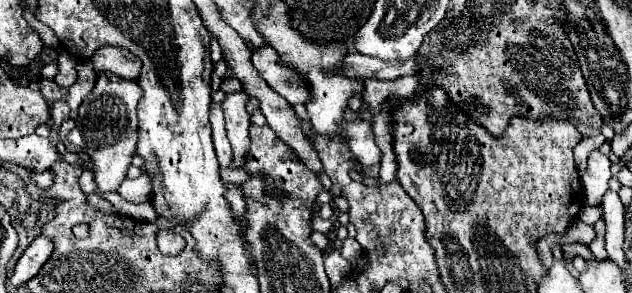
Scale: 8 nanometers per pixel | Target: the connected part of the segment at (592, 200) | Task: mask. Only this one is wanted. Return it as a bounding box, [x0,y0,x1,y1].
[581,150,611,206]

